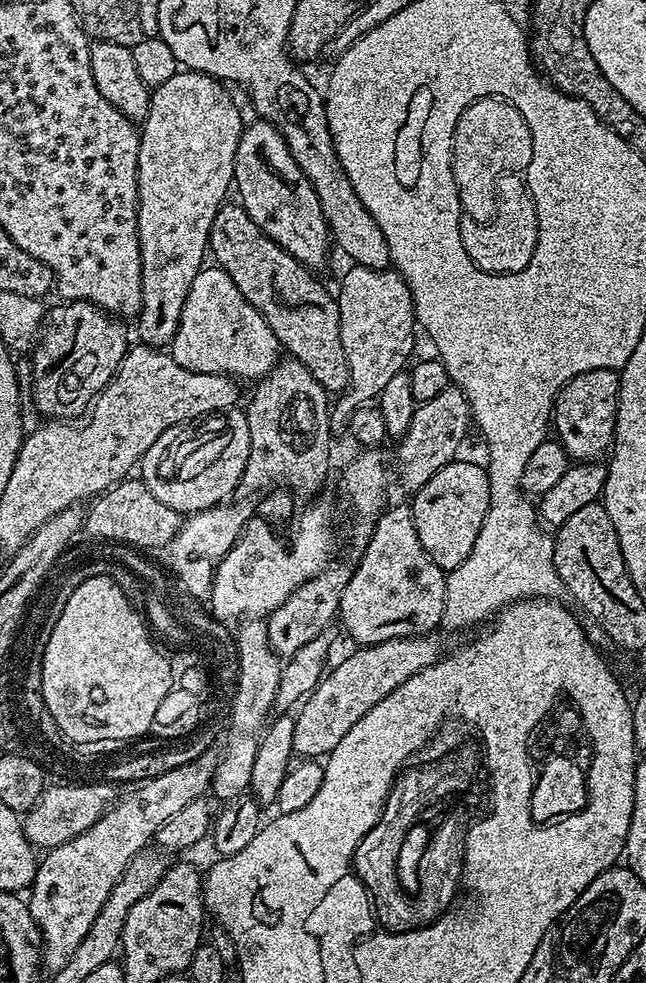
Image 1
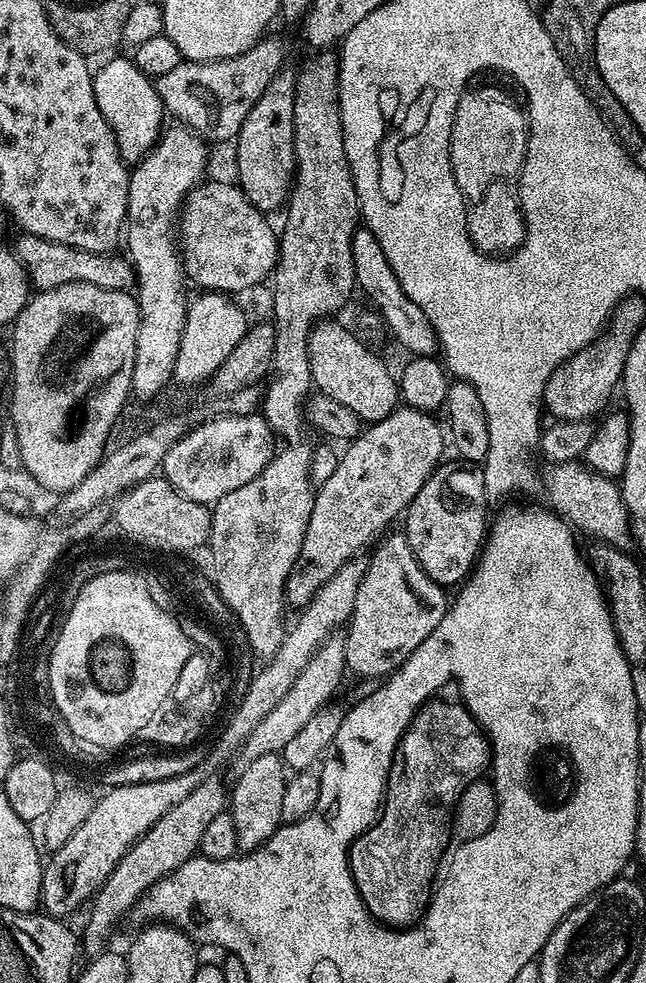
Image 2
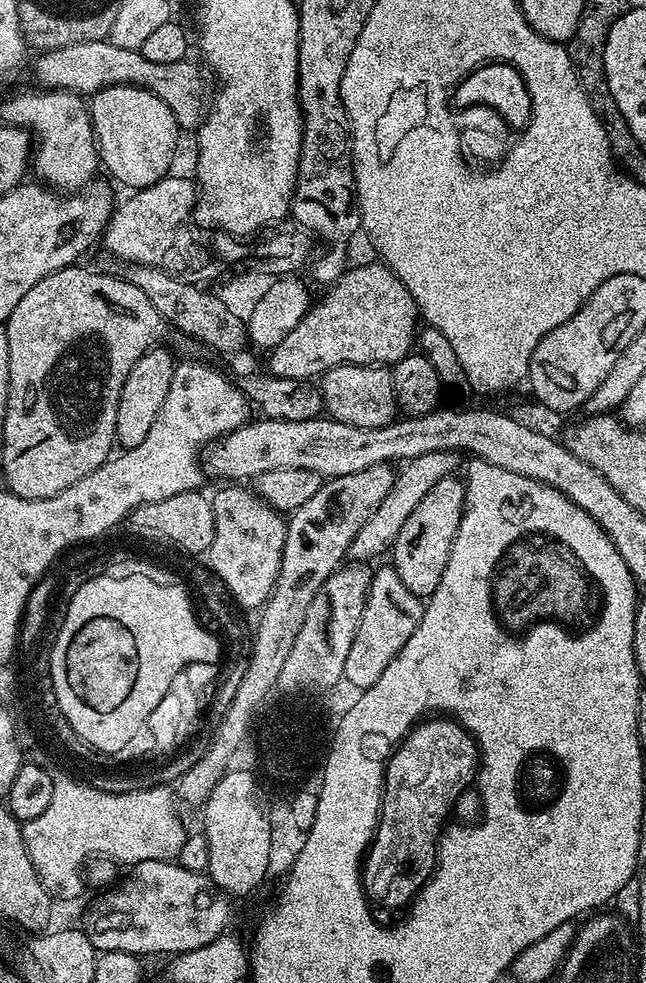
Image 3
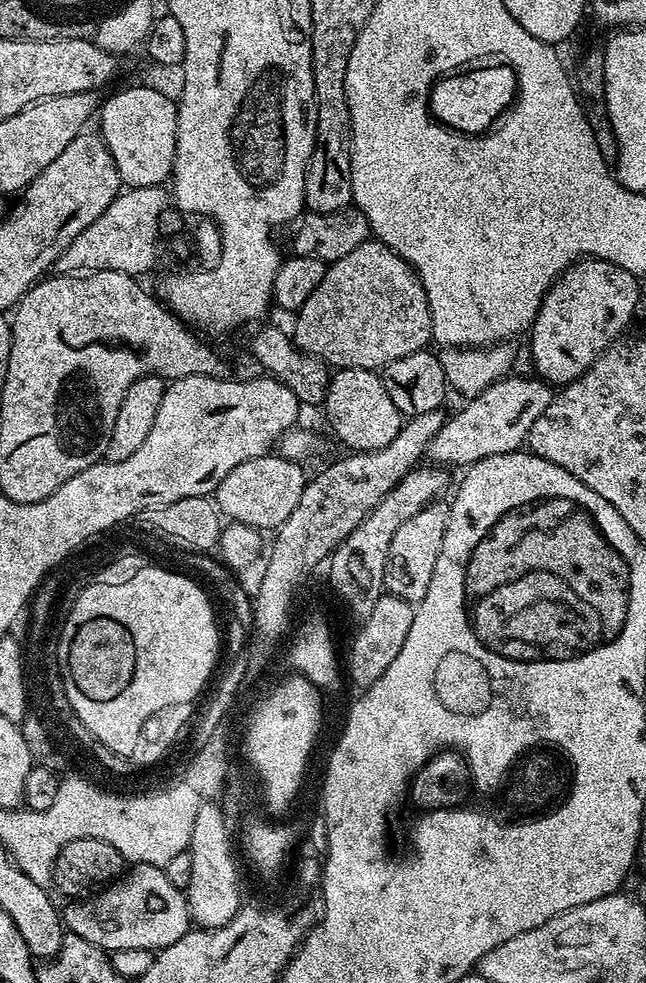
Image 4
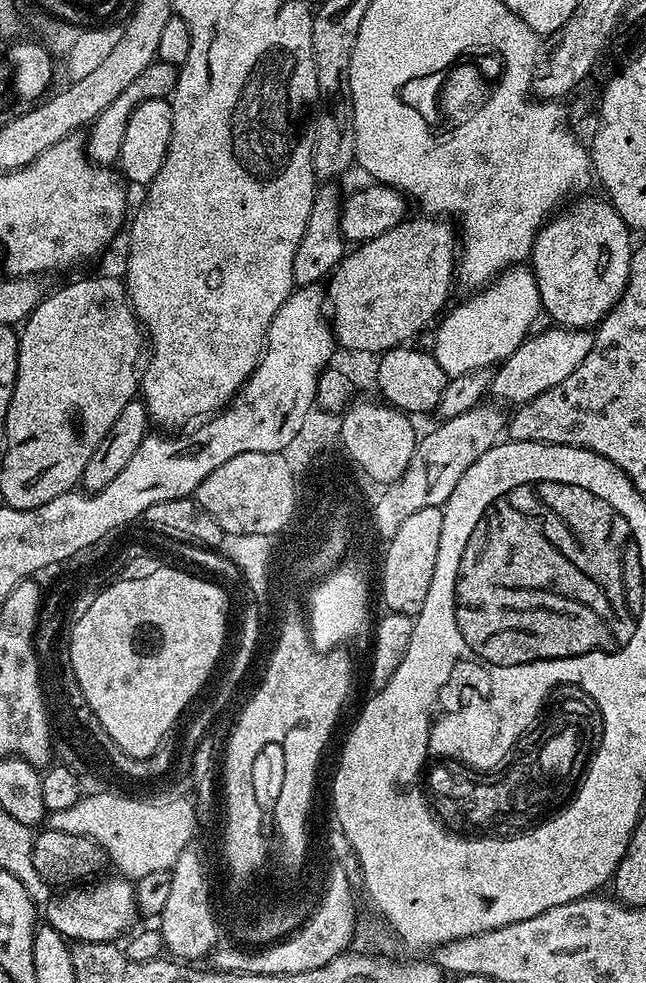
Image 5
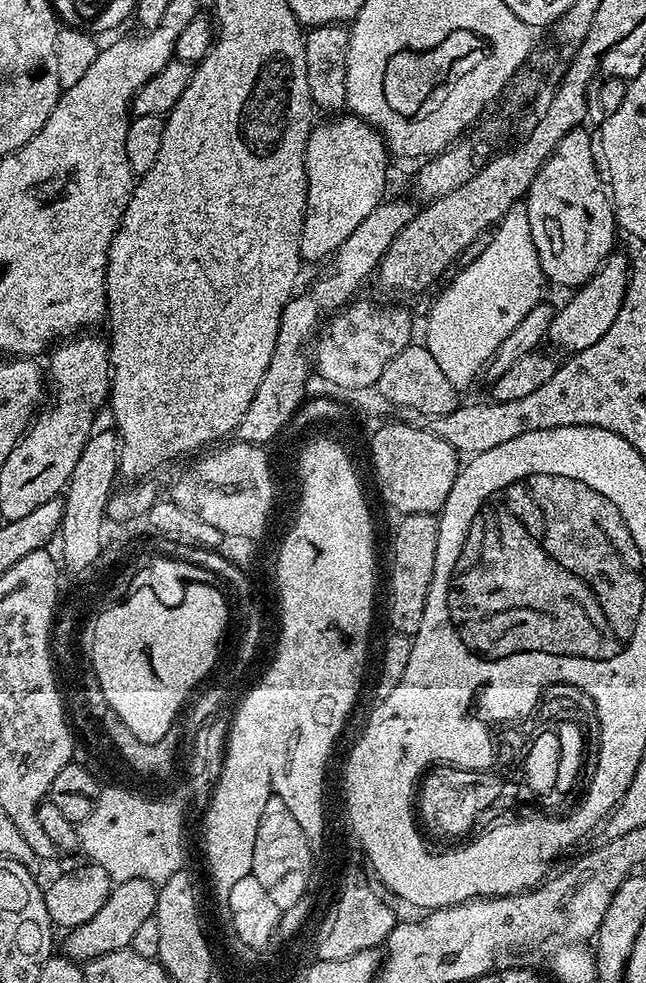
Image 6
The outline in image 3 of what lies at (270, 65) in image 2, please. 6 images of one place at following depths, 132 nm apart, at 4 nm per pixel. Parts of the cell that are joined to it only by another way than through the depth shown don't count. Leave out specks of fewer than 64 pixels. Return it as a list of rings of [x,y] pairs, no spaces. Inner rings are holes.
[[[109,39],[50,48],[41,51],[37,56],[40,56],[36,60],[36,80],[40,83],[37,85],[45,89],[65,88],[68,94],[79,94],[88,98],[110,86],[138,86],[162,98],[162,102],[170,106],[170,114],[174,114],[182,130],[195,130],[200,127],[206,111],[204,80],[200,77],[199,70],[192,65],[191,59],[182,62],[150,62],[147,58],[142,58],[140,49],[122,49],[112,45]]]

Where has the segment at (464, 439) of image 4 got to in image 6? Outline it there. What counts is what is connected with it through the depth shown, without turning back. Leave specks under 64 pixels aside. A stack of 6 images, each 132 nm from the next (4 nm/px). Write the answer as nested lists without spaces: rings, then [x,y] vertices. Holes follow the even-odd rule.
[[[620,250],[613,251],[612,255],[604,259],[600,269],[586,283],[575,289],[569,295],[572,297],[561,308],[555,309],[548,327],[547,343],[550,342],[554,347],[561,348],[564,354],[581,352],[594,346],[594,342],[598,342],[598,338],[602,338],[602,334],[610,330],[614,318],[618,318],[618,310],[622,310],[629,275],[629,257],[627,255],[624,257]]]

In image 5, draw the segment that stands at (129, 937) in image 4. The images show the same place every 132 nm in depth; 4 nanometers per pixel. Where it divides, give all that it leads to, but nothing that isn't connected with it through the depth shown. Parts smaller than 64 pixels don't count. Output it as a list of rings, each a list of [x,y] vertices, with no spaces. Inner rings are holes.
[[[112,874],[109,880],[97,879],[97,884],[72,886],[61,896],[56,896],[48,905],[43,905],[42,912],[46,915],[46,923],[54,930],[61,932],[72,942],[109,942],[119,941],[129,931],[128,927],[138,917],[136,906],[136,889],[131,879],[119,874]],[[92,884],[92,885],[91,885]],[[88,887],[89,888],[84,888]],[[125,931],[125,932],[124,932]],[[124,932],[124,933],[123,933]]]

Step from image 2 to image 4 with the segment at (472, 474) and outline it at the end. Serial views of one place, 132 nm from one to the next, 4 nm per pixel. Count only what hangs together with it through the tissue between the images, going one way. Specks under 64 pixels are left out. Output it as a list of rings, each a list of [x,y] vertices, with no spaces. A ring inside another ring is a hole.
[[[444,502],[427,504],[414,518],[406,518],[402,526],[394,533],[390,542],[390,550],[386,558],[385,589],[391,595],[402,598],[410,605],[417,605],[426,598],[426,590],[430,590],[430,578],[434,578],[434,565],[438,562],[438,550],[442,550],[442,538],[448,525],[449,505]]]

